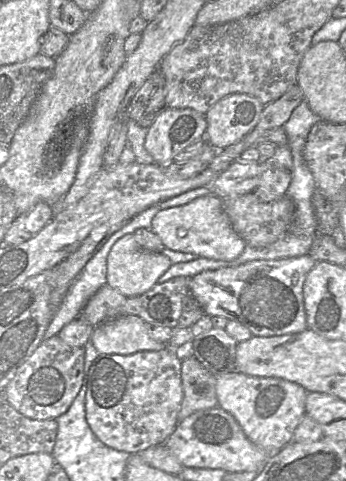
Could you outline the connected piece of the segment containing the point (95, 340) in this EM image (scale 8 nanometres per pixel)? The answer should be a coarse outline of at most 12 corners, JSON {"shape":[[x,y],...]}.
{"shape":[[120,315],[94,327],[100,354],[131,355],[170,347],[145,322]]}

